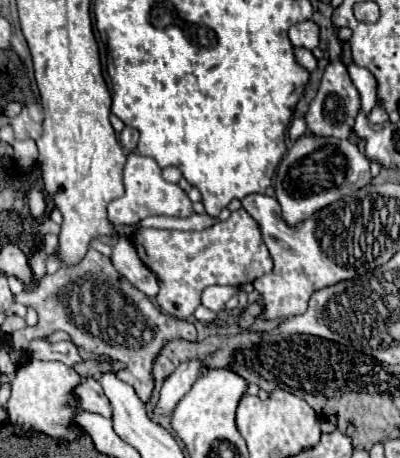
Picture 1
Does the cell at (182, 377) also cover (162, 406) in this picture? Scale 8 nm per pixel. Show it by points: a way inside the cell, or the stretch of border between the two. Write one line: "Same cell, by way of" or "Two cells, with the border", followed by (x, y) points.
Same cell, by way of (178, 392)

